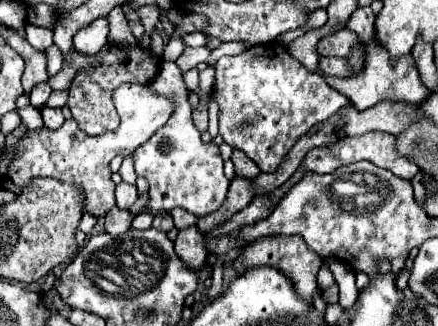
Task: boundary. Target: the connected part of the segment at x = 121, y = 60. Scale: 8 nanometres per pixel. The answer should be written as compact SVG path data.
M106 45L98 57L104 61L96 69L84 69L76 75L72 87L70 87L70 97L68 97L68 107L72 111L72 117L76 119L78 127L86 135L102 135L106 131L114 131L120 123L116 107L112 103L112 93L118 89L122 83L150 83L156 77L160 61L148 51L140 47L112 47Z

